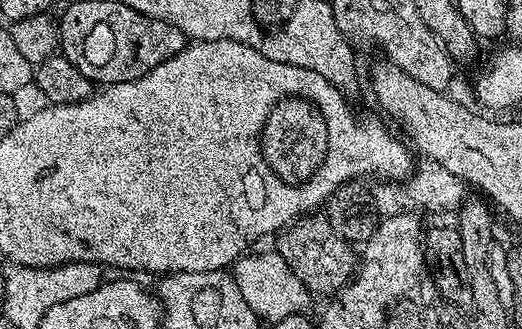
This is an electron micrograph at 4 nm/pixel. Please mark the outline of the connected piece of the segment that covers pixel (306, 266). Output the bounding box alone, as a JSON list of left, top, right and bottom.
[276,213,356,297]

